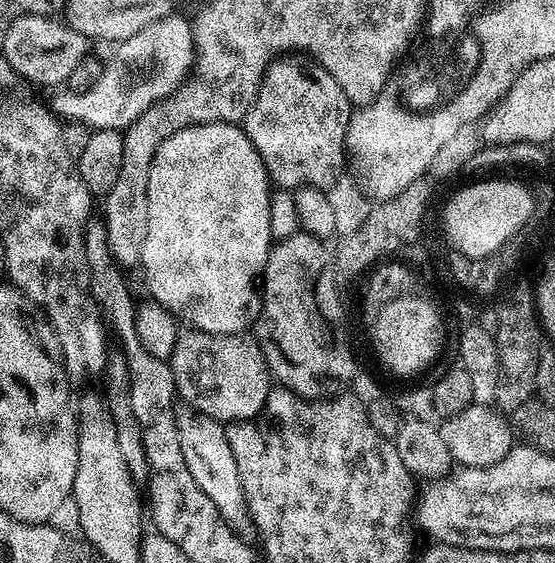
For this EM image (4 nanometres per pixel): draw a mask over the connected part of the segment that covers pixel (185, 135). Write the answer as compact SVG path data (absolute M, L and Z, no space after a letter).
M195 124L189 128L183 128L178 130L178 134L174 134L170 138L166 138L166 142L162 142L162 146L158 146L158 150L154 154L152 159L152 165L150 166L150 178L148 179L148 229L146 230L146 246L142 246L142 258L140 259L139 267L144 268L144 280L148 283L147 295L151 299L157 300L159 304L166 311L172 313L176 317L177 321L186 323L185 325L191 326L197 332L209 332L210 334L218 334L219 336L238 336L245 331L244 327L249 327L250 316L248 320L248 307L253 307L254 296L252 300L252 283L261 279L264 271L264 263L268 260L268 253L271 252L273 246L273 238L270 234L270 181L268 179L268 172L264 169L264 163L262 158L258 154L258 150L250 142L250 138L245 134L243 127L235 124Z

